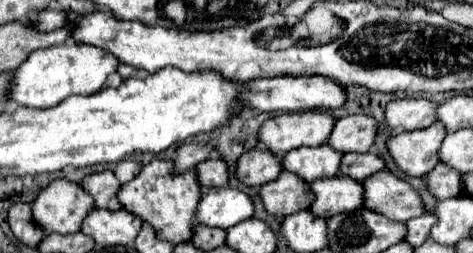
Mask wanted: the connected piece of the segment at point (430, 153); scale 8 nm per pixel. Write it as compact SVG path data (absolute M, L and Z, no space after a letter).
M432 124L422 130L392 136L386 142L386 148L396 166L408 176L416 178L428 174L438 164L436 148L440 148L440 140L444 138L444 134L446 132L440 128L440 124Z

